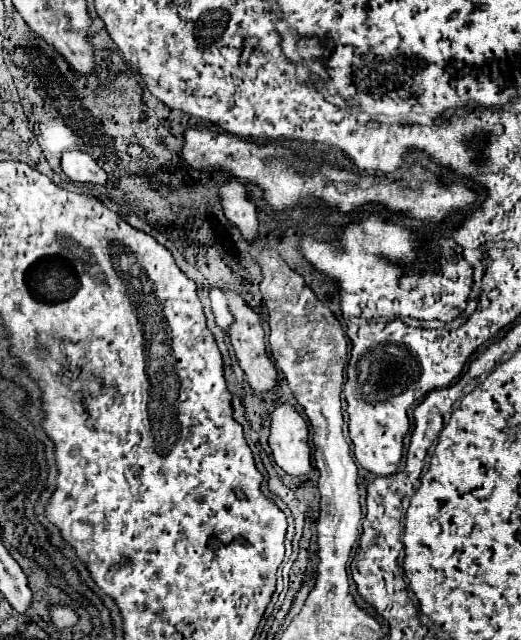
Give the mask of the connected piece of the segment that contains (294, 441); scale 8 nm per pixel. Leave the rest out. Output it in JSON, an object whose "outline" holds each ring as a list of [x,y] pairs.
{"outline":[[[279,405],[273,411],[269,447],[273,461],[287,475],[299,477],[311,471],[309,427],[291,405]]]}

